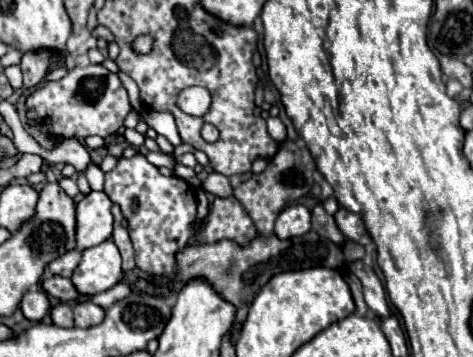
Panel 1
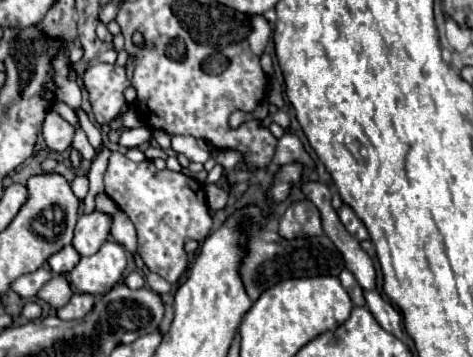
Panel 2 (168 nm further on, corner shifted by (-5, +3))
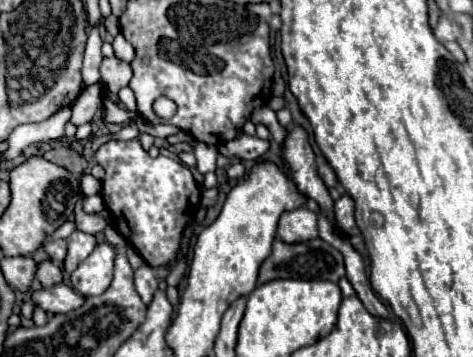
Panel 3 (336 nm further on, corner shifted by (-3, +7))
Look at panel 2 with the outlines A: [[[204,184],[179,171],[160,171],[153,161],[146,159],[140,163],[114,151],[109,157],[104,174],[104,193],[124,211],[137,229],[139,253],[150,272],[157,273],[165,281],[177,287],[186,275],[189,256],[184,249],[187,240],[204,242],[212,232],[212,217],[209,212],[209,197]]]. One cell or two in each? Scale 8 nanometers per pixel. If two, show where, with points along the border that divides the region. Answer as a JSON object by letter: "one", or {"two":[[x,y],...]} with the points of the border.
{"A":"one"}

